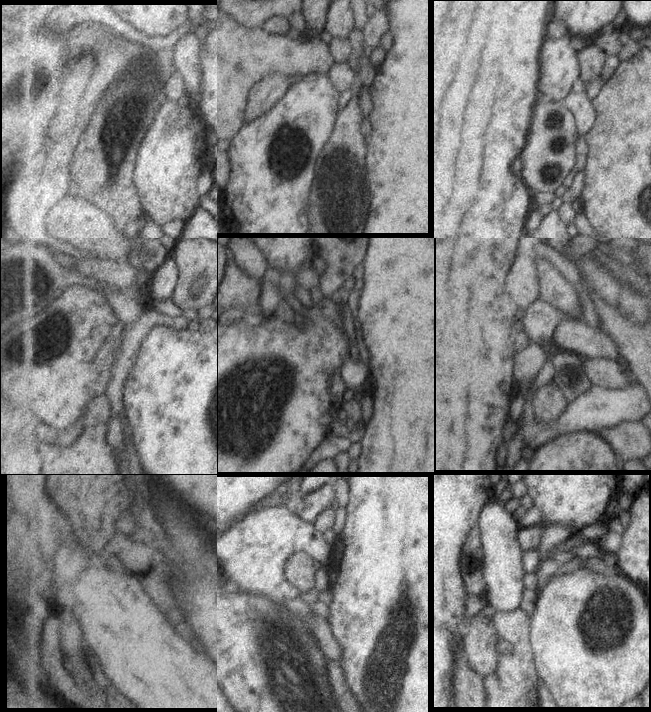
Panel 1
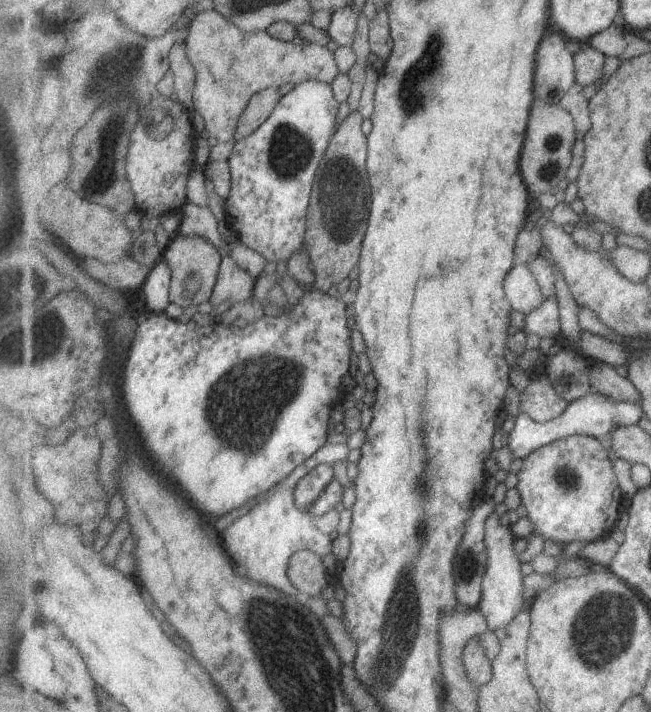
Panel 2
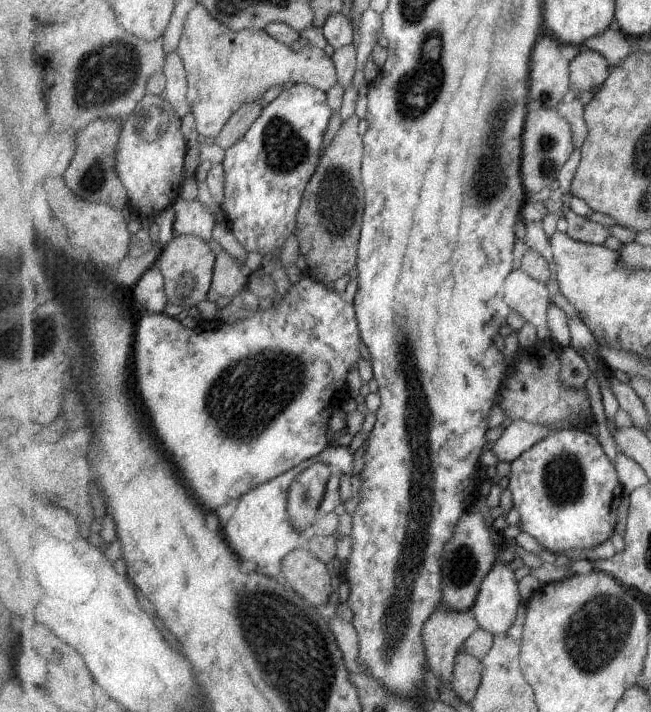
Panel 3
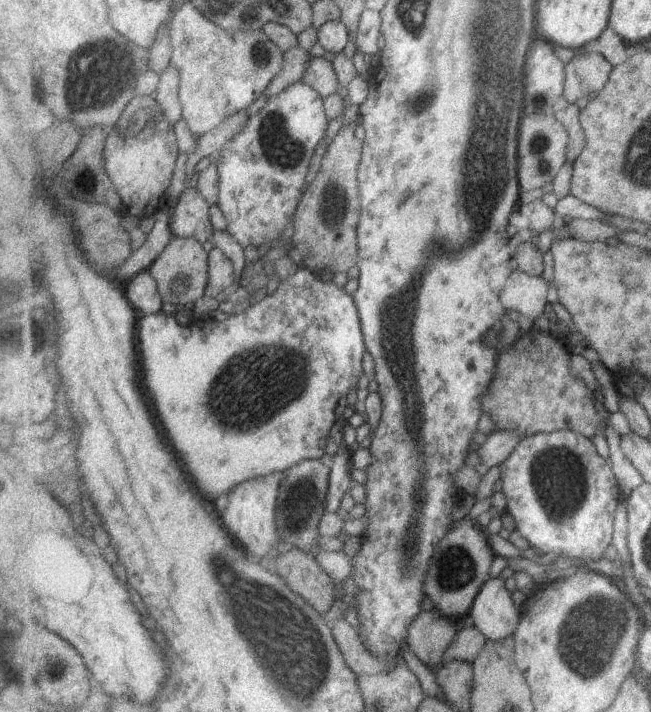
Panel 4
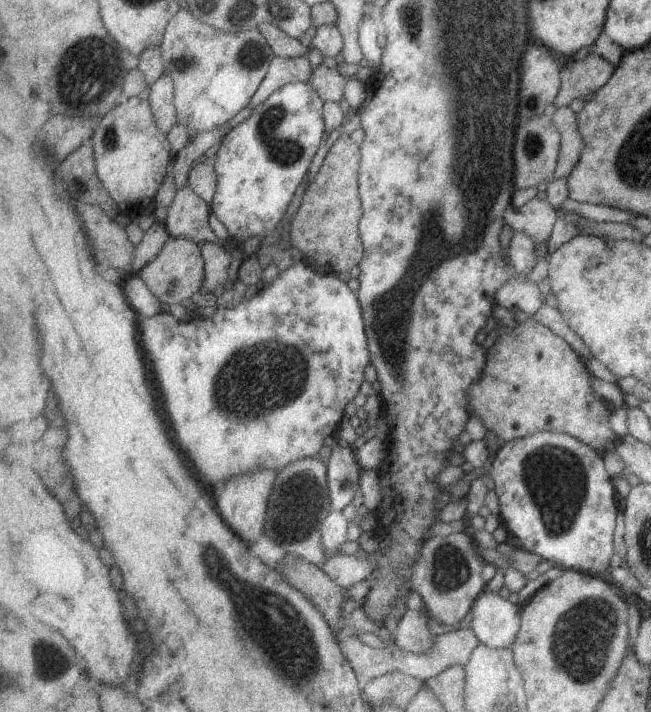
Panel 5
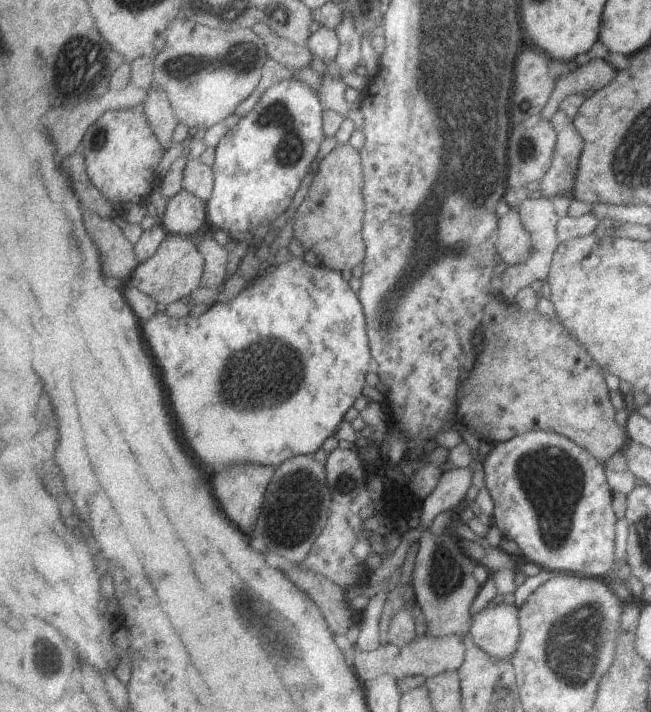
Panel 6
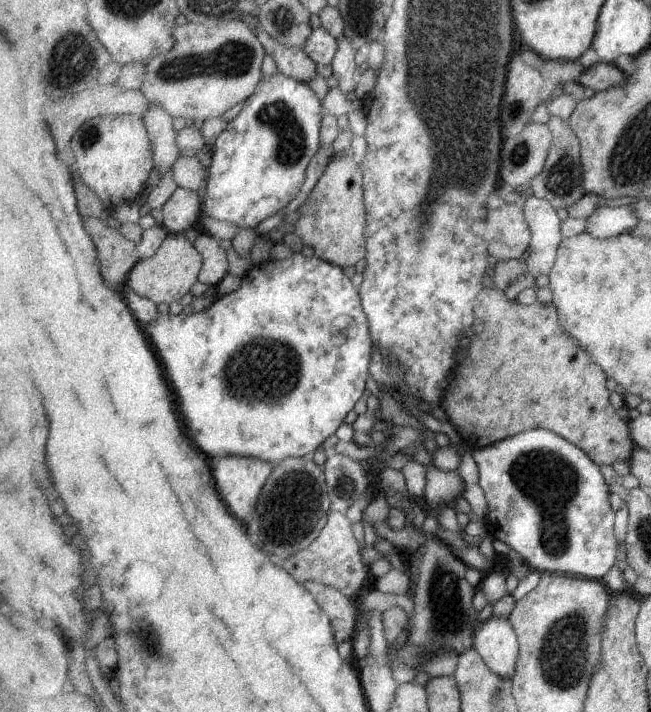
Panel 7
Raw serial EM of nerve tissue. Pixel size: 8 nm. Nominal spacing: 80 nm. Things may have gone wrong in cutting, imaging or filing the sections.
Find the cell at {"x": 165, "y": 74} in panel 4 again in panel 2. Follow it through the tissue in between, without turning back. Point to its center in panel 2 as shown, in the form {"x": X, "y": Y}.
{"x": 186, "y": 74}

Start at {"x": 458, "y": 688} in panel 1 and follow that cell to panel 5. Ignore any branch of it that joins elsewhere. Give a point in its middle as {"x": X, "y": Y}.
{"x": 413, "y": 634}

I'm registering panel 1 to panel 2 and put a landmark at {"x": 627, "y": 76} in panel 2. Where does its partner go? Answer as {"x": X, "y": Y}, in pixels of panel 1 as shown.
{"x": 626, "y": 77}

